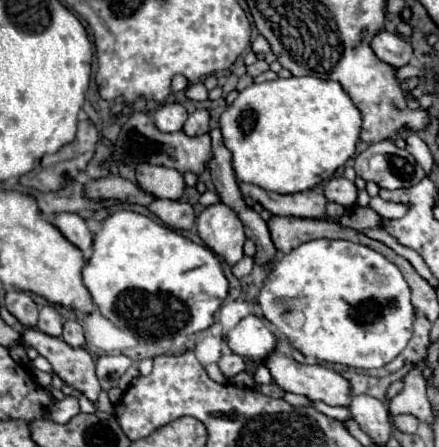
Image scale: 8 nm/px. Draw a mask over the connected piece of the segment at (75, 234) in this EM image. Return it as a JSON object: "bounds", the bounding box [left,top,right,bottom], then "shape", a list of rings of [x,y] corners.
{"bounds":[53,214,93,254],"shape":[[[55,214],[53,216],[53,226],[73,244],[77,246],[83,254],[91,250],[93,244],[93,234],[87,228],[85,220],[79,214]]]}

